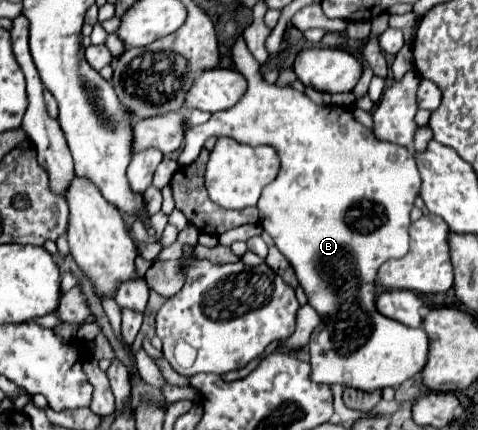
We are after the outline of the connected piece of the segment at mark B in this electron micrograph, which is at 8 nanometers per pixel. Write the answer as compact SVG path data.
M244 38L236 40L232 58L248 82L244 96L230 110L216 112L206 124L194 126L186 132L184 150L180 152L178 164L186 166L194 162L202 150L202 144L210 136L228 136L248 146L266 144L278 152L280 172L274 182L262 190L258 200L260 226L272 236L278 250L290 260L298 282L308 294L310 306L314 306L324 320L324 324L314 330L308 344L312 368L310 380L316 384L340 384L344 388L356 388L364 392L374 392L386 386L398 388L404 380L410 380L422 372L428 356L428 336L422 328L408 328L396 320L384 318L376 310L374 280L378 268L386 260L402 258L408 252L410 210L422 184L414 154L404 146L374 138L374 132L362 126L354 118L354 112L346 106L320 106L294 88L280 88L276 84L264 82L260 64L246 48Z

